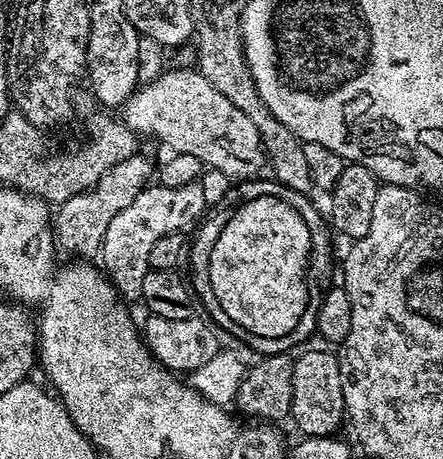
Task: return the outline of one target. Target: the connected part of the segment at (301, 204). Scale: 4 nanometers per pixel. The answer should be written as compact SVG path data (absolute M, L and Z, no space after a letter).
M243 179L239 183L243 189L235 185L239 193L243 193L243 202L252 201L258 197L272 197L273 199L281 199L281 203L286 203L288 207L293 207L293 211L297 211L297 215L301 215L301 219L305 222L305 227L309 227L309 243L311 244L311 258L307 260L307 302L305 303L305 311L301 315L301 319L297 319L297 327L293 327L293 331L289 331L289 335L277 335L279 341L259 341L259 355L274 355L277 353L290 354L294 345L299 345L307 336L316 332L318 323L318 309L321 307L324 293L331 288L333 280L331 276L337 273L337 257L331 254L331 237L332 230L329 228L329 221L326 216L319 214L319 209L310 200L312 199L306 193L298 193L289 187L285 187L274 179L268 181L259 181L260 179Z

